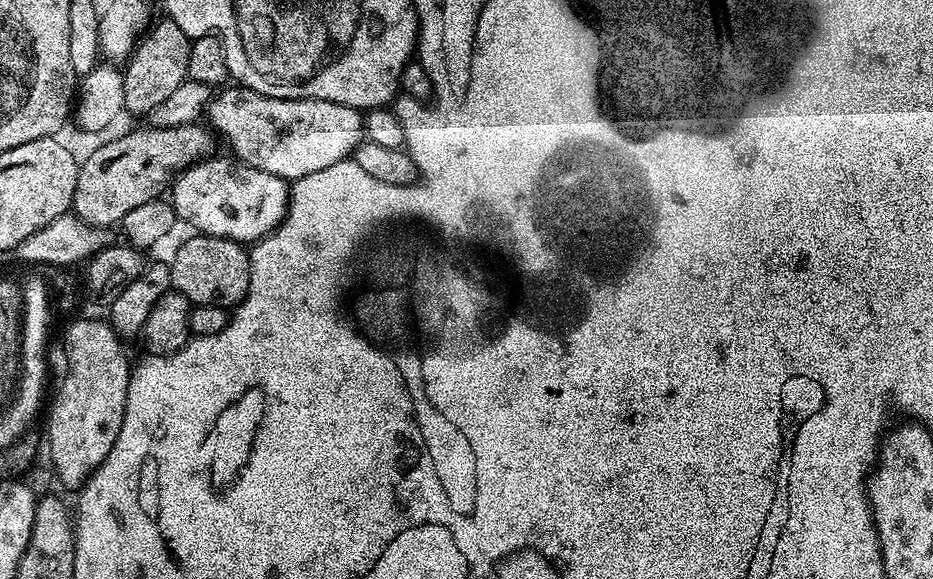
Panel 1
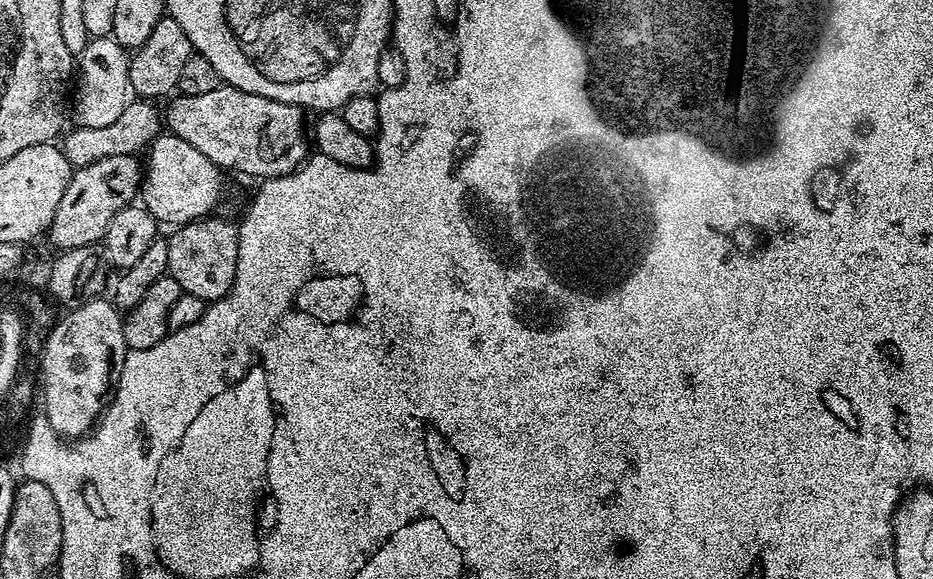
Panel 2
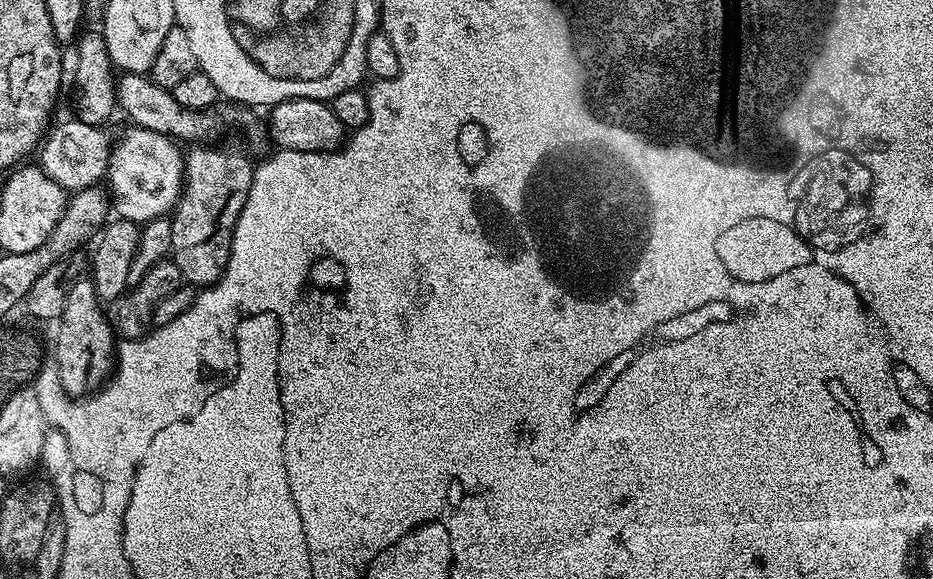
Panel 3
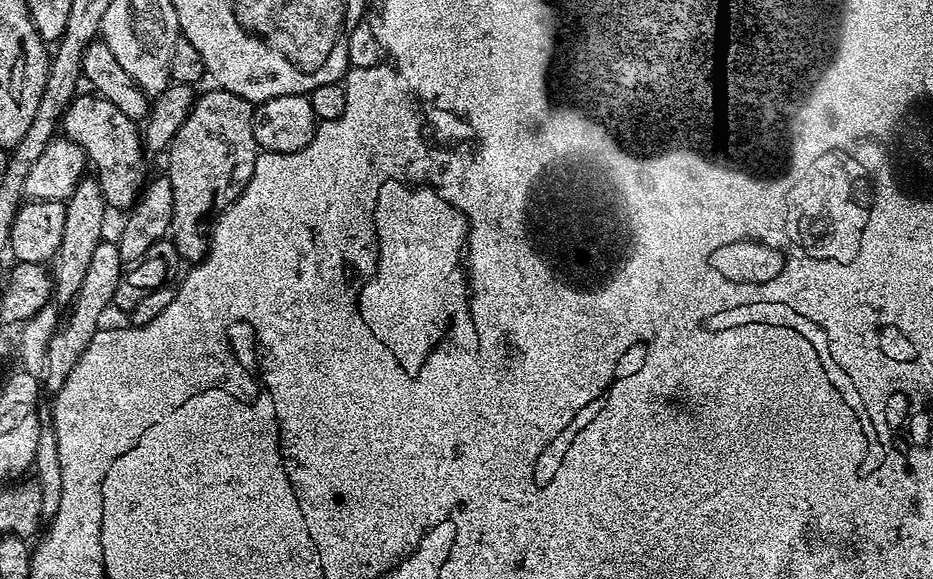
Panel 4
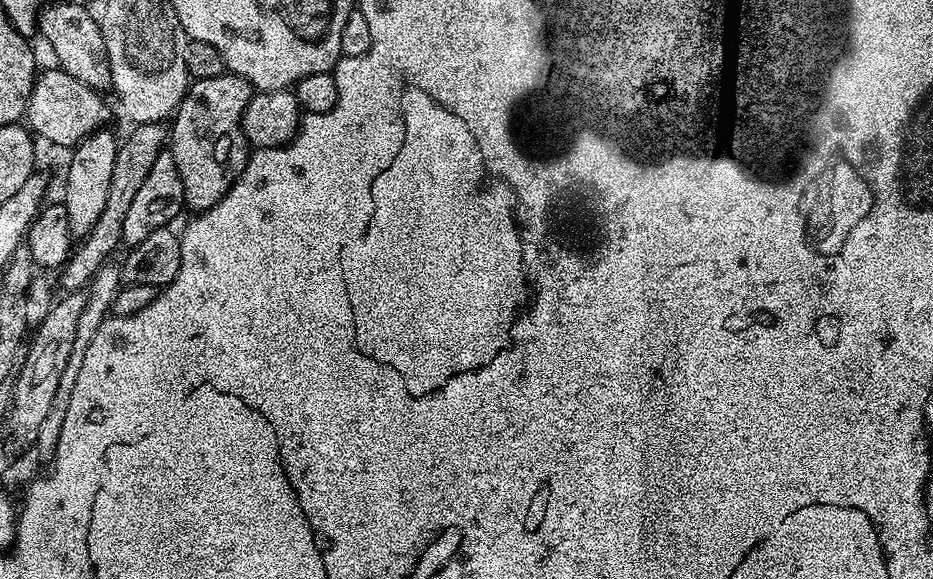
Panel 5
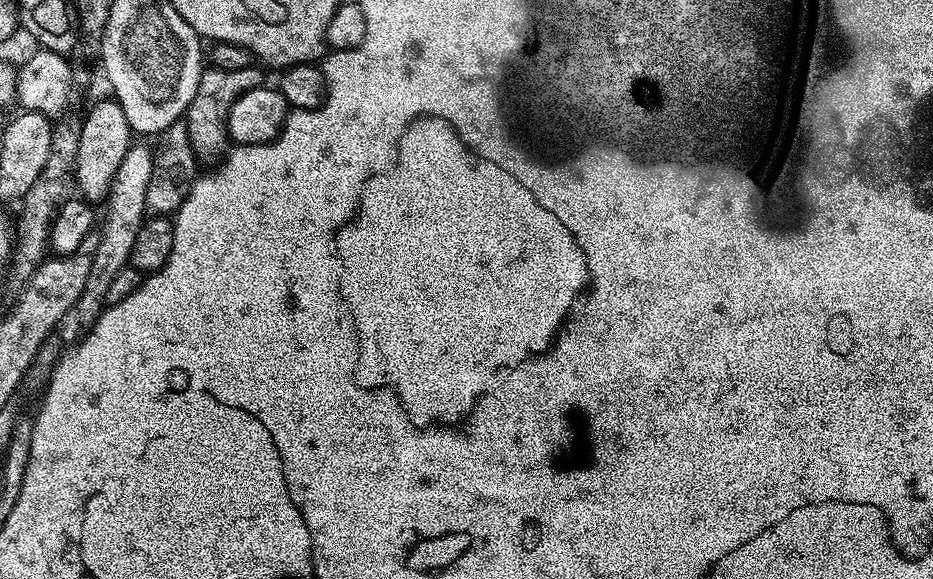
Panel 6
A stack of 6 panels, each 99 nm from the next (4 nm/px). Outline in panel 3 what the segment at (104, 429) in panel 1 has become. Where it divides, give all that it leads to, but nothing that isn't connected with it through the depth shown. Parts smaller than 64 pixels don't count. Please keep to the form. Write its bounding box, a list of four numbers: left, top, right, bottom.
[56,278,118,398]

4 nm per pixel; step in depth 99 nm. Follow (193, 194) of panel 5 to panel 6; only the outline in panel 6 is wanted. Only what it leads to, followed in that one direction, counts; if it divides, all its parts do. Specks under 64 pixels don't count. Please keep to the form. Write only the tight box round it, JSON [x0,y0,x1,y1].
[186,66,265,162]

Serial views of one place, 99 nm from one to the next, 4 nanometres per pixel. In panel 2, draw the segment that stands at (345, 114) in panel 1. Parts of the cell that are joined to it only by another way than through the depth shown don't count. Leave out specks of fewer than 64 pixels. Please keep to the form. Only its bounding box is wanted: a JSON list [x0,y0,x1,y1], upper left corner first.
[167,83,310,181]

